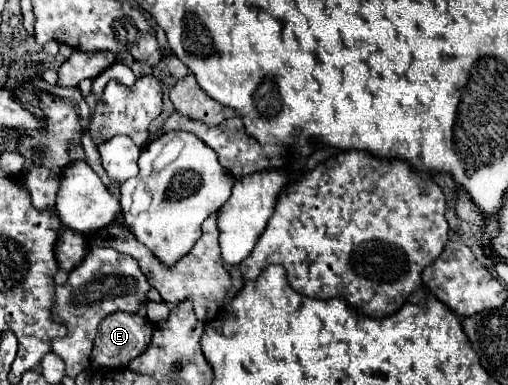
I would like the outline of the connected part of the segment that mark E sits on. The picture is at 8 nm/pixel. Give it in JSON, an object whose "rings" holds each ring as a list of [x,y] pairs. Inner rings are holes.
{"rings":[[[115,312],[101,320],[99,336],[91,354],[93,368],[127,368],[151,342],[149,320],[131,312]]]}

